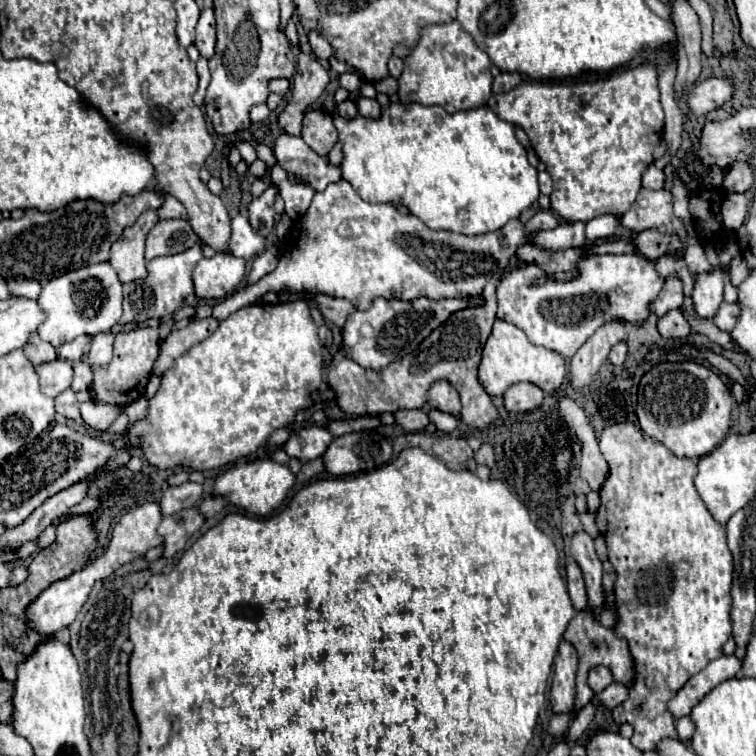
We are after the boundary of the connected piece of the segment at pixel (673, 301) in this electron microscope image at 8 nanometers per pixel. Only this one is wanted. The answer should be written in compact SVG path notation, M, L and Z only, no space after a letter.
M668 277L666 285L658 293L654 301L654 311L658 317L662 317L670 309L680 309L684 303L684 293L682 293L682 281L680 277Z

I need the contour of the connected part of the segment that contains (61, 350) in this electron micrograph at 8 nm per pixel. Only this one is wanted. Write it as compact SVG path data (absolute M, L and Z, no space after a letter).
M80 335L78 339L74 339L74 341L64 343L62 347L58 347L56 353L58 353L58 357L64 359L64 361L78 361L78 359L82 359L84 355L88 355L88 351L90 351L90 341L92 341L92 339L90 339L88 335Z

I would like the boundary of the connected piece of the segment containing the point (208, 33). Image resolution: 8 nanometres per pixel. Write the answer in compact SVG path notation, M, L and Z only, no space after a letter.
M204 9L200 15L200 21L196 25L196 41L194 45L198 47L200 55L210 59L214 55L216 47L216 23L214 23L214 11Z

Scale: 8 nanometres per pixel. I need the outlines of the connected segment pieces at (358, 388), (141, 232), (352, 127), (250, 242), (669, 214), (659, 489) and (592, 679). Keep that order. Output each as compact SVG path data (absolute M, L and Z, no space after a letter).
M491 283L481 293L484 299L482 305L466 307L452 313L450 319L434 329L414 353L410 353L402 361L388 365L388 369L380 373L360 369L360 365L348 361L348 357L338 351L330 365L328 381L336 395L346 395L346 413L352 413L354 417L378 417L382 413L396 413L400 409L420 409L426 403L426 393L430 385L438 379L446 379L460 393L460 421L474 429L484 429L486 425L490 425L498 417L498 411L492 405L488 393L484 393L482 385L478 383L478 365L482 357L482 347L497 318L497 284Z
M150 209L136 221L136 225L128 227L120 235L120 239L112 245L110 265L116 269L118 279L122 283L138 281L148 275L146 261L144 261L144 239L158 221L160 221L158 211Z
M390 103L388 107L382 107L382 113L378 119L370 119L370 117L362 117L356 115L354 119L344 119L344 117L336 117L334 119L336 131L340 135L340 143L342 143L342 179L348 181L364 201L368 203L388 203L394 207L408 207L408 211L412 215L416 215L418 219L422 219L430 229L446 229L446 231L454 231L454 233L464 233L464 235L482 235L482 233L490 233L496 229L502 229L510 219L520 217L534 201L538 201L538 173L536 169L528 163L528 151L526 147L516 139L514 135L514 125L500 119L488 105L478 107L478 109L468 109L468 111L458 111L458 113L446 113L442 107L422 107L418 103Z
M236 215L232 219L232 237L228 241L232 255L242 257L242 259L250 259L264 249L264 243L266 243L266 239L252 231L248 217Z
M642 189L636 197L636 203L628 213L619 218L619 222L627 229L641 232L646 229L658 229L666 233L678 233L682 237L682 243L688 243L686 229L682 221L672 211L674 197L668 189L650 191Z
M616 423L604 429L600 449L610 465L610 475L600 489L602 503L596 513L596 523L606 539L608 559L616 569L614 595L620 623L614 629L628 641L636 669L628 701L616 707L612 715L618 725L628 721L634 727L632 745L640 751L650 751L656 749L660 739L676 737L674 719L666 709L668 699L692 675L702 671L712 659L718 659L722 645L732 635L732 555L726 545L726 529L712 519L694 487L698 473L696 461L676 457L632 423Z
M594 667L590 673L588 673L588 687L594 691L594 693L600 693L604 691L610 683L612 683L612 673L608 667Z

